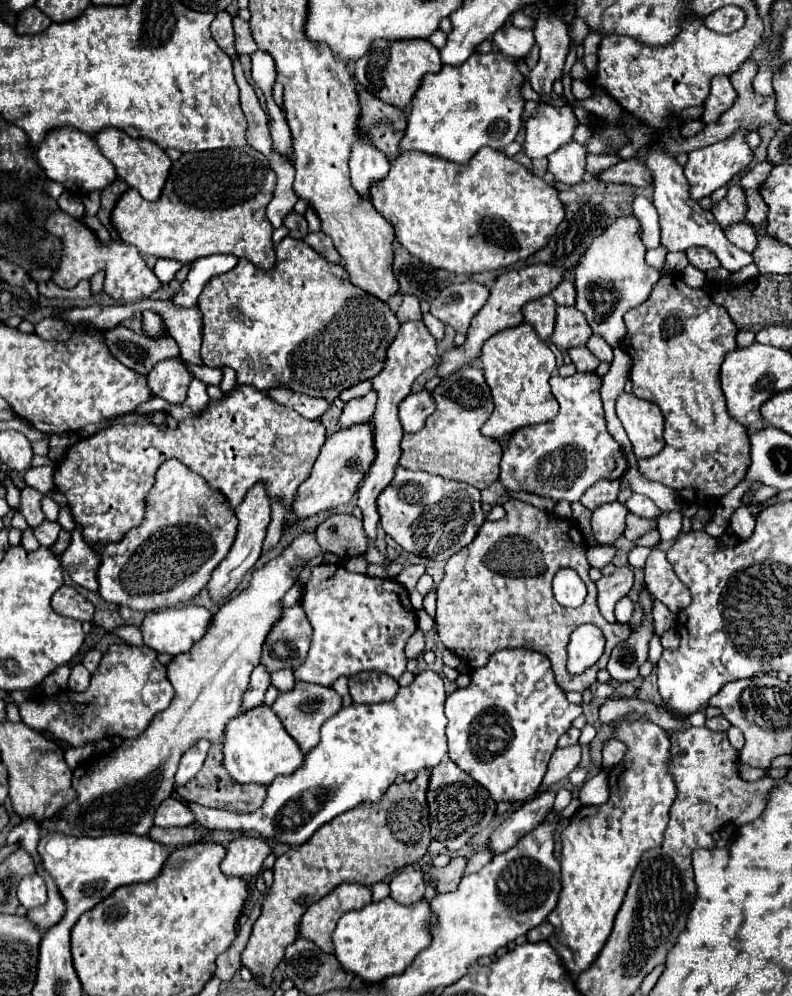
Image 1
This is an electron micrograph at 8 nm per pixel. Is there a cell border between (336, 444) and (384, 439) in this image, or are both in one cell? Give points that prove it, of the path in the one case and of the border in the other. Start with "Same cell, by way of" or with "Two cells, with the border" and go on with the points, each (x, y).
Two cells, with the border (357, 492), (377, 456), (374, 434), (375, 424), (372, 420)

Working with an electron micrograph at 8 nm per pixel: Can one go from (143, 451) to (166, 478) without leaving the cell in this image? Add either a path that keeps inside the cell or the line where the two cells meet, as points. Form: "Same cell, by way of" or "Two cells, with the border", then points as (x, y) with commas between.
Two cells, with the border (148, 499), (151, 489), (155, 485), (157, 469), (167, 459), (178, 459), (193, 473)

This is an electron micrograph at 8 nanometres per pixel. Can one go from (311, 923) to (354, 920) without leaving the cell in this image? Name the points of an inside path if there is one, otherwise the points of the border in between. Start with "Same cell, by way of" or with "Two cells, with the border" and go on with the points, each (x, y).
Two cells, with the border (334, 953), (335, 946), (332, 936), (339, 919), (342, 919), (345, 913), (363, 909), (363, 907), (372, 902)

